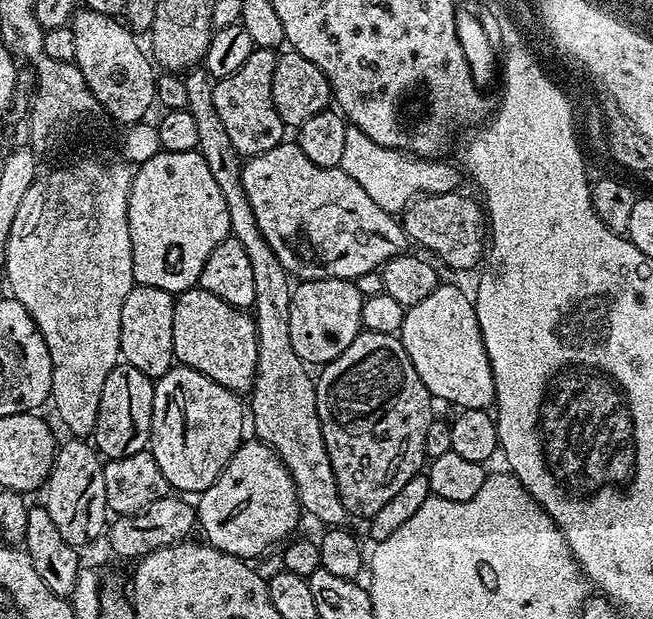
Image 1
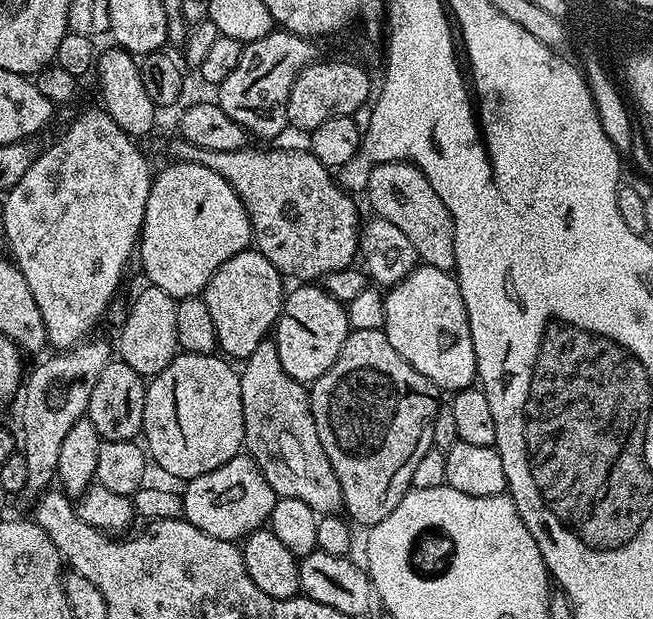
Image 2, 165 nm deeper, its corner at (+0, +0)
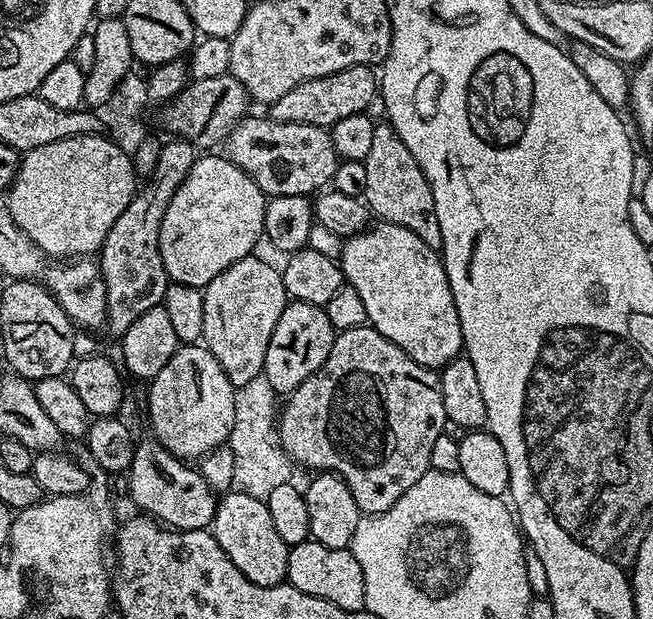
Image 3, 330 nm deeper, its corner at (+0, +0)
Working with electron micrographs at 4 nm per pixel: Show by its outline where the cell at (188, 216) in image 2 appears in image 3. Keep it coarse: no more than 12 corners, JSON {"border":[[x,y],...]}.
{"border":[[196,159],[160,227],[169,281],[201,290],[253,255],[264,191]]}

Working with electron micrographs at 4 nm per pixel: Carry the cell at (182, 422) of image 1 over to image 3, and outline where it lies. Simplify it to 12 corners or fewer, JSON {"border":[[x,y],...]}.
{"border":[[199,343],[147,385],[151,435],[179,460],[227,445],[236,389]]}

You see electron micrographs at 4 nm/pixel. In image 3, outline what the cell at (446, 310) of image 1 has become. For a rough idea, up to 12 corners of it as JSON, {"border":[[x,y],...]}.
{"border":[[373,223],[338,263],[368,324],[423,368],[461,355],[441,253]]}

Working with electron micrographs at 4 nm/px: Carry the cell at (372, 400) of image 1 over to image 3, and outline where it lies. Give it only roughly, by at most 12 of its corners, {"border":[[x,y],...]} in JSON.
{"border":[[371,326],[287,393],[278,444],[364,514],[430,471],[439,375]]}

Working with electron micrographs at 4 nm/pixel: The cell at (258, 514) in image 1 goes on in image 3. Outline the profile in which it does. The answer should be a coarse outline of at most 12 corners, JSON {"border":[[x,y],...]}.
{"border":[[155,438],[126,473],[141,513],[207,529],[217,493]]}

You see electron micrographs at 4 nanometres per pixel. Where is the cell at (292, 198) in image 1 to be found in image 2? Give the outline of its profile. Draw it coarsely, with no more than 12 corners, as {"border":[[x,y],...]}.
{"border":[[311,151],[168,160],[226,178],[255,251],[316,282],[357,259],[362,215]]}

